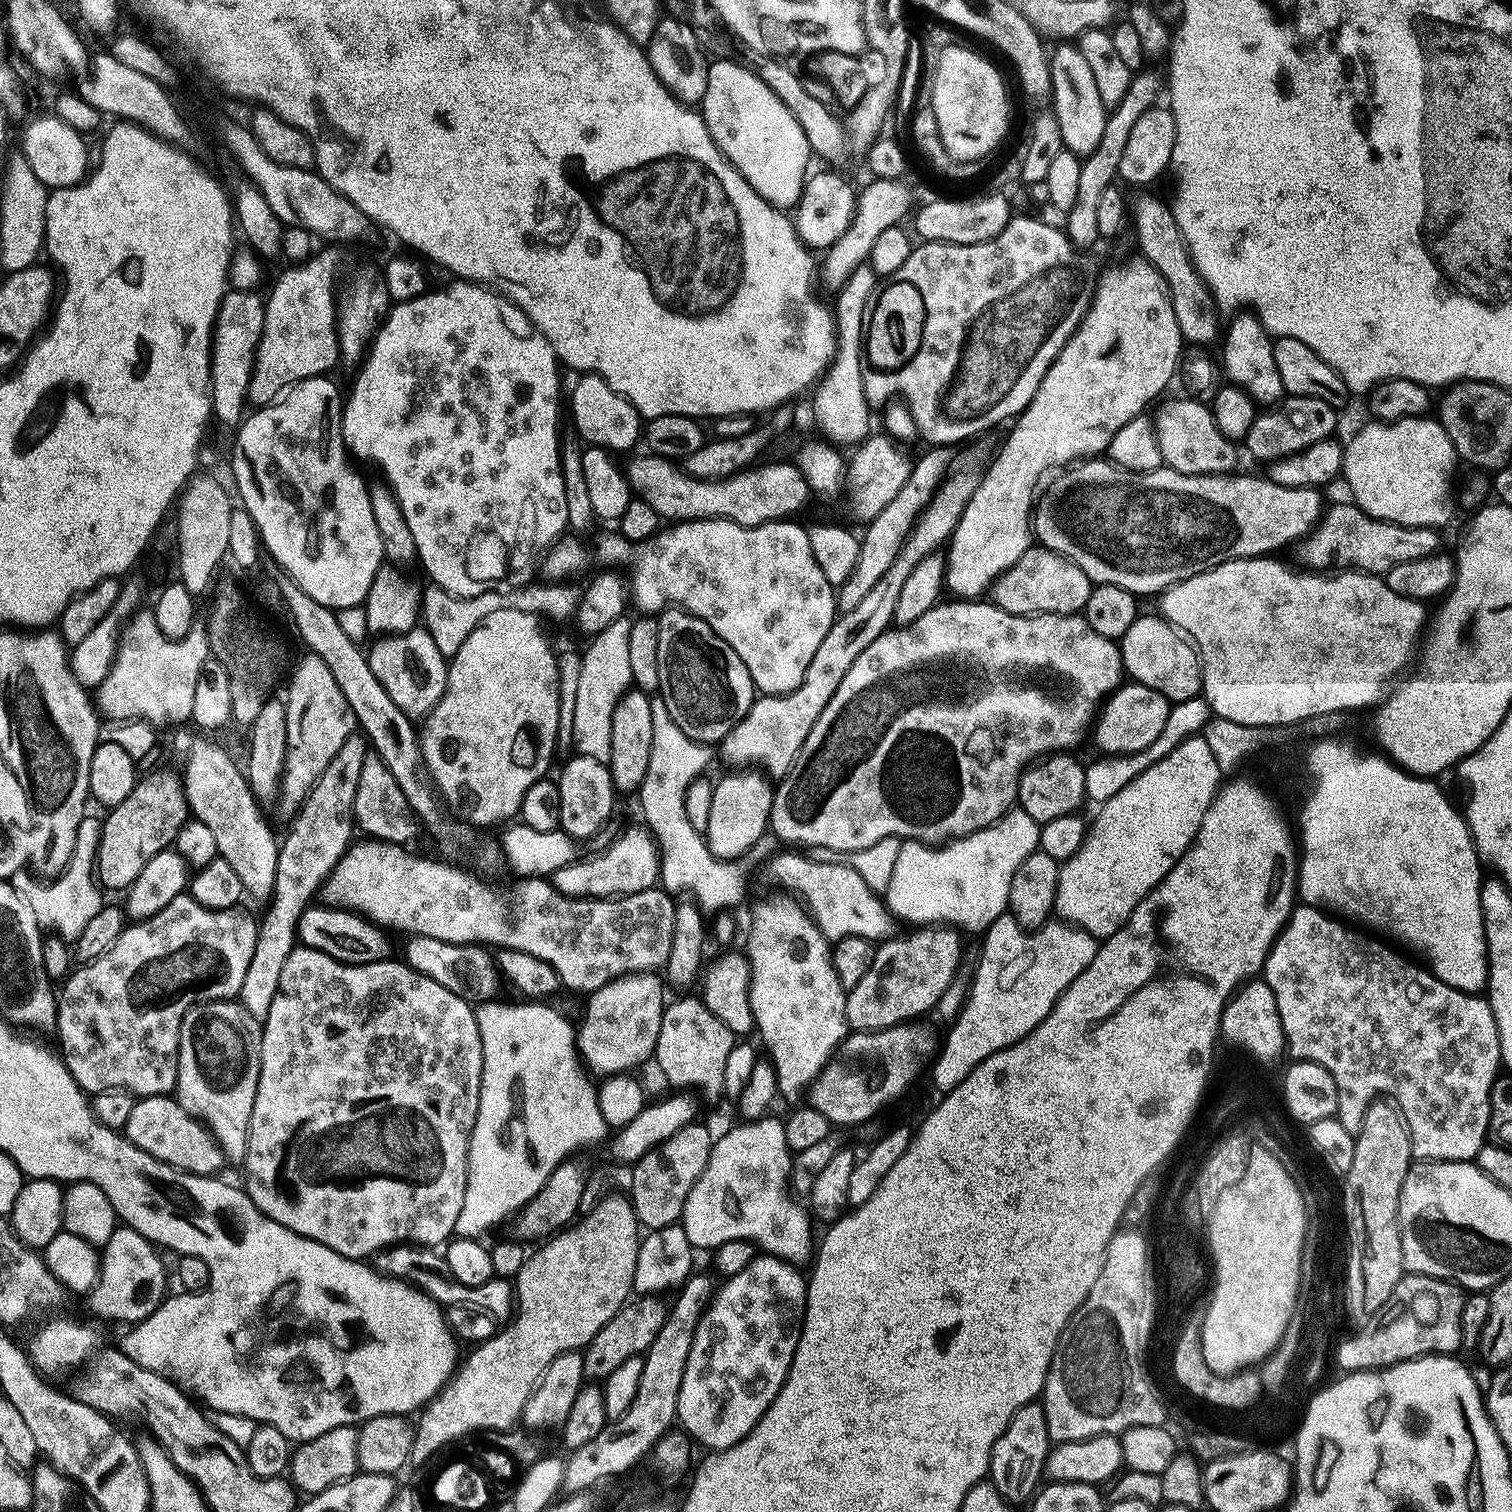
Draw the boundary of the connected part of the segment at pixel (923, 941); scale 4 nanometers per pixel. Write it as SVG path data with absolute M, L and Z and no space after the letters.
M924 926L910 932L901 940L891 938L883 941L877 947L870 974L848 992L846 1018L852 1032L881 1032L919 1021L927 1012L935 1013L946 990L961 975L965 937L957 929Z

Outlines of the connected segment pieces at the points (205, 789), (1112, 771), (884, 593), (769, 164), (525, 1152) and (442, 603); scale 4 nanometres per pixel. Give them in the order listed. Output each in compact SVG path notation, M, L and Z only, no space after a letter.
M180 730L174 738L174 750L186 762L183 789L191 815L213 831L218 845L217 855L237 871L245 893L256 900L271 901L275 895L280 842L262 816L247 775L220 746L194 734Z
M1203 698L1175 705L1169 715L1169 722L1159 729L1160 733L1157 734L1153 744L1146 745L1141 752L1132 750L1126 756L1104 756L1100 758L1100 761L1087 765L1088 800L1096 803L1096 806L1102 806L1106 802L1110 802L1110 798L1118 798L1118 794L1122 794L1122 790L1126 790L1126 786L1130 786L1130 782L1134 782L1142 774L1146 774L1146 770L1150 770L1150 766L1170 758L1170 754L1174 754L1174 750L1178 750L1178 746L1182 746L1191 736L1201 735L1205 731L1203 728L1208 723L1213 723L1213 720L1212 708Z
M972 464L951 469L948 479L941 484L927 508L921 512L920 519L908 536L904 549L898 554L894 566L886 570L878 586L866 594L865 600L858 602L854 610L843 613L830 634L826 634L826 642L822 642L818 654L814 654L814 662L810 662L810 670L806 670L802 686L785 696L761 695L750 714L746 714L746 718L742 718L742 722L730 730L718 748L718 752L724 755L725 762L729 764L729 769L748 770L755 766L776 782L788 775L802 746L806 746L806 738L810 738L810 730L814 730L818 718L826 706L830 706L834 694L838 694L842 678L850 674L850 666L854 666L854 662L858 662L858 658L862 658L862 654L870 650L870 646L893 627L898 598L902 594L902 586L906 586L906 578L910 578L910 574L914 574L914 570L918 570L926 558L937 555L951 541L952 533L966 506L972 501L972 495L979 488L981 479L981 469L976 469Z
M720 60L708 69L708 85L706 98L702 105L702 115L708 124L714 142L720 147L720 152L732 167L736 168L750 182L750 186L766 203L781 210L792 210L800 203L800 196L809 179L808 163L813 163L812 147L794 114L780 99L766 82L762 82L751 68L743 63L735 64L732 60Z
M520 1002L524 1004L508 1005L500 1003L481 1003L476 1014L480 1033L482 1034L482 1046L484 1047L484 1077L482 1078L482 1090L480 1091L480 1113L470 1142L466 1206L462 1206L462 1218L458 1218L458 1226L456 1227L456 1236L460 1238L480 1238L483 1237L483 1232L490 1231L495 1224L500 1224L503 1220L508 1219L508 1221L511 1221L513 1217L523 1212L529 1202L540 1193L542 1186L546 1186L550 1174L554 1174L554 1170L558 1170L558 1166L569 1163L575 1157L572 1156L575 1152L580 1152L583 1148L592 1148L595 1144L602 1143L604 1139L605 1143L610 1136L610 1127L603 1117L602 1110L599 1109L597 1089L594 1084L592 1088L591 1082L593 1083L593 1081L586 1075L578 1055L576 1047L578 1032L574 1024L564 1020L562 1013L547 1008L544 1005L547 1003L544 1002Z
M531 584L527 588L509 592L487 592L474 599L458 599L448 592L442 591L436 585L431 585L422 594L421 619L424 627L437 643L438 650L441 650L446 658L456 656L458 650L465 645L467 638L470 638L470 634L477 629L477 626L500 610L518 610L519 613L534 614L539 617L548 614L558 620L571 621L575 619L583 600L583 589L580 586L576 587L575 584L538 585Z

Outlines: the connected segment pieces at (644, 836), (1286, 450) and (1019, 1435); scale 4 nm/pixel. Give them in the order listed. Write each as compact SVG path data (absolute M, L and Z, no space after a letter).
M647 827L632 828L624 832L605 852L592 856L589 860L581 859L575 864L558 870L554 877L556 889L570 898L579 900L615 900L622 896L642 894L646 890L657 887L661 883L661 852L657 839Z
M1293 396L1275 405L1265 414L1257 415L1254 426L1246 437L1248 452L1256 460L1265 460L1268 466L1278 460L1285 460L1294 454L1304 452L1318 442L1326 442L1337 435L1336 427L1340 424L1341 413L1334 406L1326 406L1326 402L1318 402L1318 398L1302 398Z
M1043 1403L1027 1404L1022 1410L1018 1410L1010 1426L1006 1426L1002 1438L994 1442L990 1482L998 1490L998 1494L1002 1494L1002 1498L1013 1506L1027 1505L1041 1491L1040 1479L1045 1479L1048 1456L1053 1447Z

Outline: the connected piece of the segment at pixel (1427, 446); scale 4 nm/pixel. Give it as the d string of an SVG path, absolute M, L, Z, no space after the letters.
M1432 418L1421 419L1402 419L1395 423L1372 422L1369 428L1364 428L1352 441L1347 441L1344 450L1344 470L1342 473L1343 479L1348 479L1348 488L1352 491L1351 499L1356 507L1362 509L1367 516L1374 517L1375 520L1385 520L1387 524L1400 524L1403 528L1434 528L1444 530L1444 527L1452 520L1452 515L1458 511L1458 500L1454 495L1452 497L1452 479L1456 476L1456 464L1458 465L1458 457L1454 446L1450 442L1450 438L1446 434L1444 425L1439 419Z

